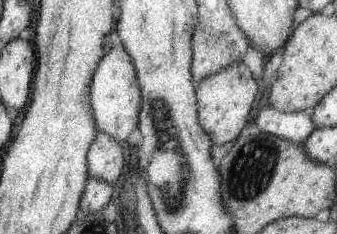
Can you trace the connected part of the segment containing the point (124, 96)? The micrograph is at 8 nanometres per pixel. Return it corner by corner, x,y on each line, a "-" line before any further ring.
121,45
111,49
111,53
107,53
107,57
100,61
90,86
90,103
99,132
109,134
119,142
127,142
138,128
138,117
142,112
142,89
134,61

